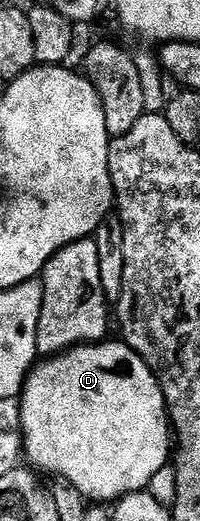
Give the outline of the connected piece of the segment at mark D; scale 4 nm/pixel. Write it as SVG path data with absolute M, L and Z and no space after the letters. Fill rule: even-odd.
M122 341L111 342L88 343L72 347L70 351L65 351L62 355L52 355L36 362L31 369L31 374L27 376L26 383L23 384L23 394L17 403L19 419L23 422L21 434L26 462L32 463L32 465L30 464L32 468L40 467L41 470L48 471L49 474L55 475L51 477L58 477L64 483L72 483L83 494L84 499L94 501L99 505L107 505L112 501L122 499L124 495L131 495L135 491L147 489L150 481L153 480L153 475L162 467L168 466L169 456L173 451L173 432L167 417L165 397L161 393L159 382L155 380L155 374L133 348L128 347Z

